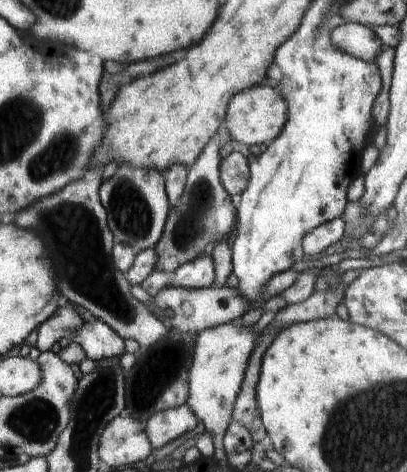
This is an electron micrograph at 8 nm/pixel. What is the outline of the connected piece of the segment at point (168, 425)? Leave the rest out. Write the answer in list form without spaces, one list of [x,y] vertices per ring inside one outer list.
[[[187,404],[159,411],[150,416],[146,424],[148,438],[154,448],[160,448],[184,432],[193,430],[199,420]]]

